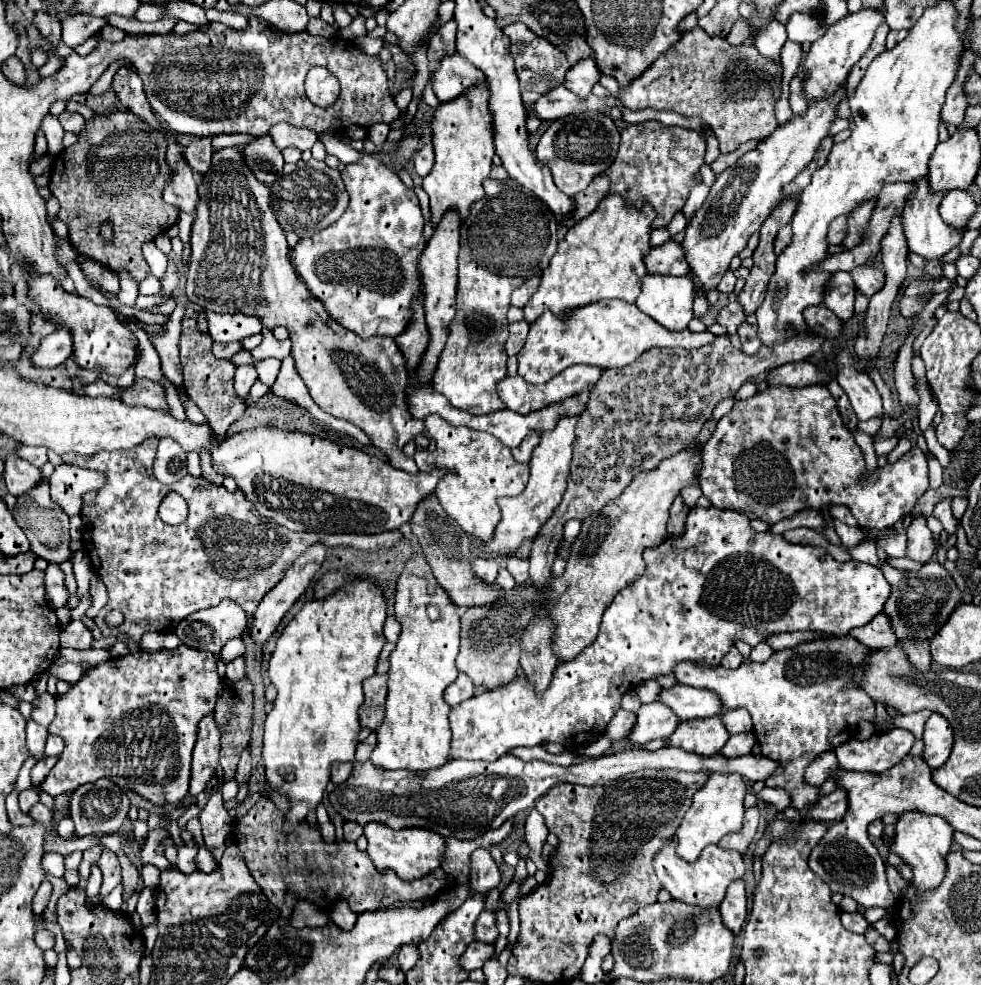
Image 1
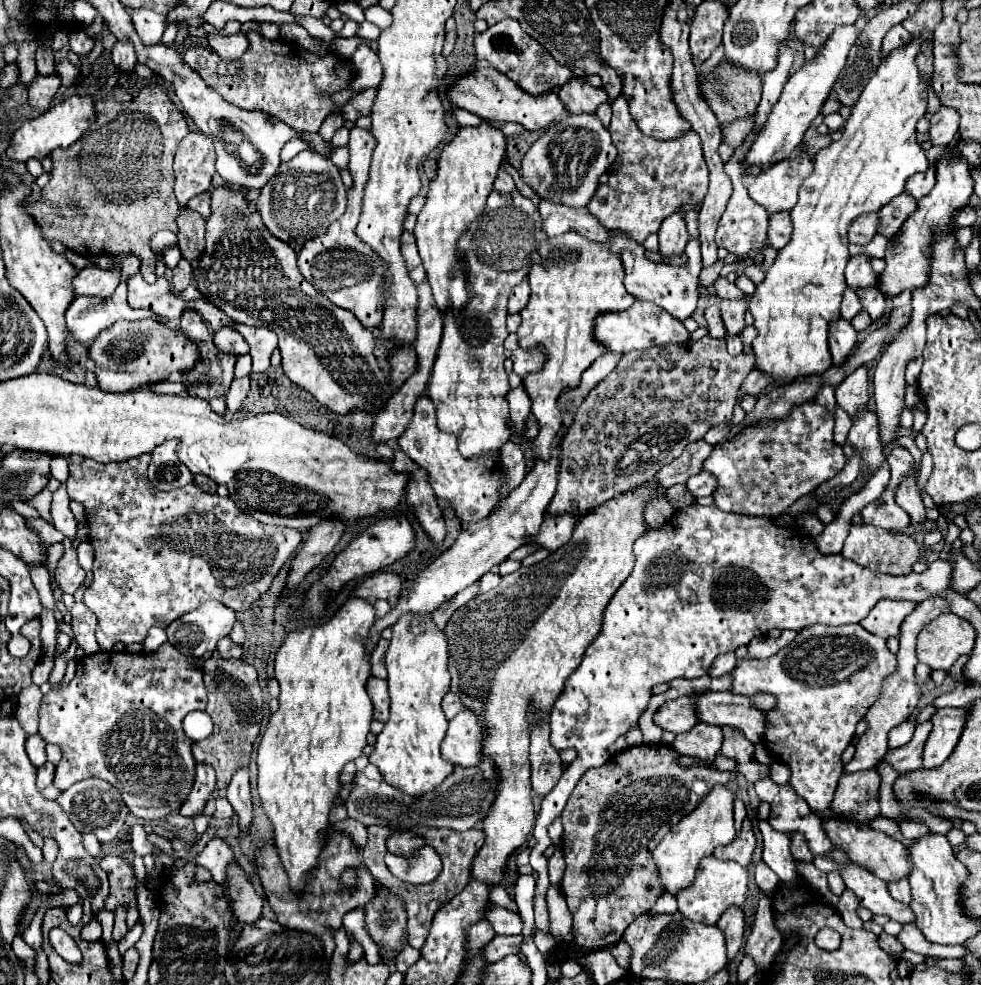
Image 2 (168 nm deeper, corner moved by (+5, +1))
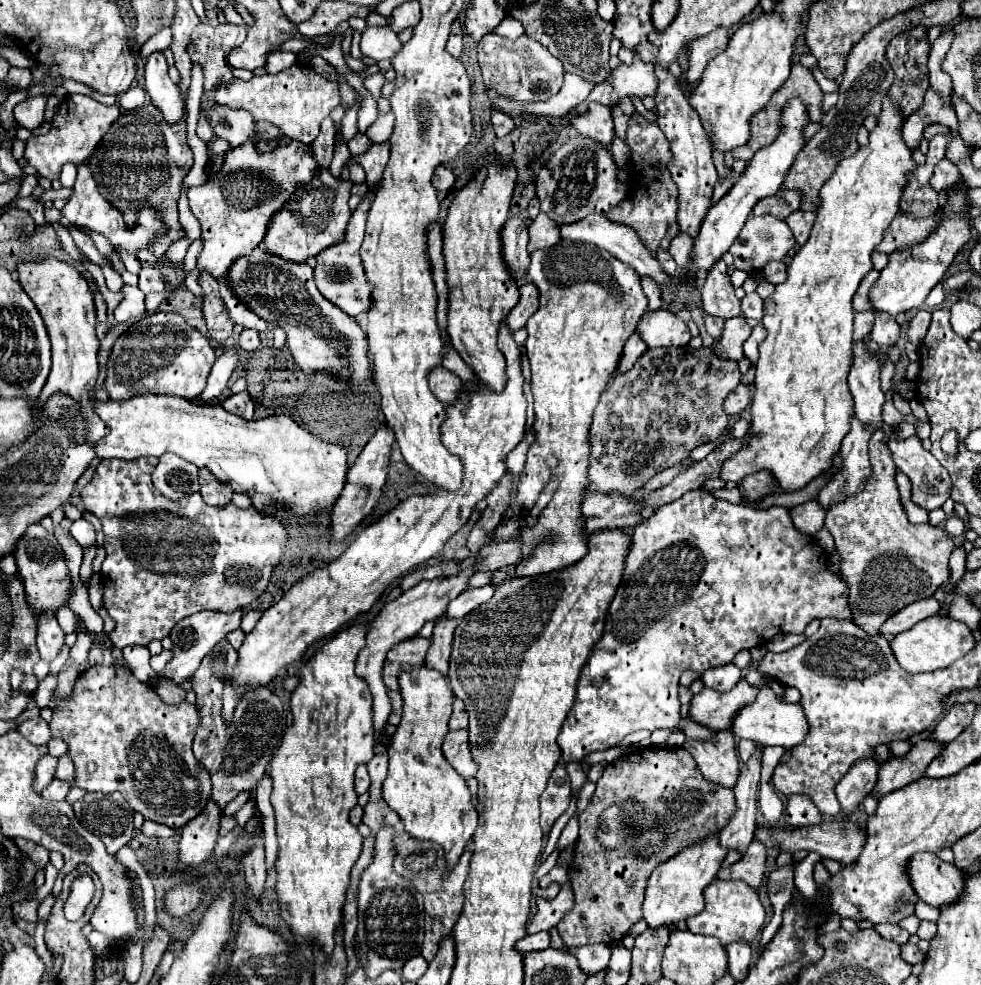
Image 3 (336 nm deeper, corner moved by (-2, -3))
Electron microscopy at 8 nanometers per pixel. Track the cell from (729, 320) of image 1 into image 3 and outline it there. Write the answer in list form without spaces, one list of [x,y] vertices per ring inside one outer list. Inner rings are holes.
[[[706,315],[704,317],[704,325],[706,325],[706,331],[716,339],[720,339],[720,333],[722,333],[722,329],[724,329],[724,321],[722,319],[718,319],[718,317],[712,317],[712,315]]]

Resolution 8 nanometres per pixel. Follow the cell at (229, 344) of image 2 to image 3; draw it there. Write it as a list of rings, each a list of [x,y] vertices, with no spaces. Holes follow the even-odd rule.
[[[244,329],[242,331],[242,339],[240,339],[240,347],[247,352],[255,352],[260,346],[259,333],[254,329]]]

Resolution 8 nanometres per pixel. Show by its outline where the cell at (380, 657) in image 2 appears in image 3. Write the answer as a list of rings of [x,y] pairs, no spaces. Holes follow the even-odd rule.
[[[416,637],[404,643],[398,643],[390,653],[384,663],[384,683],[392,691],[400,691],[398,687],[398,675],[406,671],[408,667],[418,667],[424,663],[426,651],[430,647],[432,639],[426,637]]]

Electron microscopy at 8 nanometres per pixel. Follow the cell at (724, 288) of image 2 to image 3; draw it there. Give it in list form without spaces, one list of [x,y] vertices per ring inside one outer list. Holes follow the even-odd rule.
[[[750,293],[742,299],[742,313],[744,317],[748,319],[756,319],[756,321],[762,321],[762,315],[764,315],[764,299],[760,299],[758,293]]]

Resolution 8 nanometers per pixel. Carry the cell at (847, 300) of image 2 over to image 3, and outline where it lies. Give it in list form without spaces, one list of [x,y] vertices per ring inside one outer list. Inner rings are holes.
[[[860,311],[854,315],[854,343],[862,341],[870,335],[874,325],[874,313],[872,311]]]

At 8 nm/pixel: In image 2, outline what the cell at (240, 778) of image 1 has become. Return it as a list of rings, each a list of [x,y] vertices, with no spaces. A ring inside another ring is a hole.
[[[247,769],[235,771],[235,775],[227,787],[227,801],[233,805],[233,809],[239,815],[239,827],[247,829],[253,819],[253,804]]]

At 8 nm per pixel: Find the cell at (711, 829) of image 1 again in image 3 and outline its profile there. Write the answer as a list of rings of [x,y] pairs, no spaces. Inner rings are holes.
[[[708,835],[702,843],[694,847],[686,847],[682,853],[672,857],[666,863],[656,865],[648,879],[646,895],[644,895],[644,921],[648,923],[648,929],[658,929],[664,925],[686,921],[688,917],[700,913],[704,909],[704,897],[702,891],[706,885],[710,885],[716,879],[716,873],[726,857],[728,849],[724,849],[718,843],[718,835]]]

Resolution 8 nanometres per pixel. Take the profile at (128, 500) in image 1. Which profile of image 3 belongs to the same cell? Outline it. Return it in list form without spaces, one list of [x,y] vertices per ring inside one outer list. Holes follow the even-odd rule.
[[[140,457],[136,461],[102,461],[96,467],[92,481],[80,493],[86,511],[94,513],[102,521],[102,531],[106,535],[104,547],[108,555],[100,573],[104,607],[116,621],[116,629],[108,637],[118,649],[126,645],[148,645],[152,639],[162,639],[180,619],[200,611],[234,613],[238,607],[248,607],[266,589],[270,573],[280,563],[286,543],[286,525],[254,507],[240,509],[232,503],[226,507],[210,507],[198,493],[180,501],[164,499],[154,491],[150,479],[157,463],[156,457]],[[124,515],[132,515],[130,519],[134,519],[134,535],[130,539],[122,537]]]

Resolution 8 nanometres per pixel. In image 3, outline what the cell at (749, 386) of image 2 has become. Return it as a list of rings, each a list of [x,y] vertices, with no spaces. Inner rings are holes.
[[[740,383],[724,401],[724,411],[728,415],[740,415],[750,405],[750,387]]]

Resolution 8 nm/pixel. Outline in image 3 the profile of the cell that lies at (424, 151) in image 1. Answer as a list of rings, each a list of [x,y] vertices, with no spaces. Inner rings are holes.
[[[440,165],[440,167],[434,171],[432,181],[434,181],[434,187],[436,187],[438,191],[450,191],[450,189],[454,187],[454,183],[456,183],[456,177],[454,177],[454,173],[452,173],[448,167]]]

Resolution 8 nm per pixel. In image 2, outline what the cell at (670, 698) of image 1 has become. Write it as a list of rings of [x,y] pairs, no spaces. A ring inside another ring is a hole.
[[[705,691],[697,695],[697,719],[719,727],[737,727],[753,743],[765,733],[765,713],[751,707],[751,699],[733,693],[713,693]]]

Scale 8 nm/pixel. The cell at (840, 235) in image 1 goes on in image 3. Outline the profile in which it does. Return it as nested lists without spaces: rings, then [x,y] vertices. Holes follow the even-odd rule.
[[[898,213],[884,231],[884,239],[876,247],[876,251],[890,255],[898,249],[910,249],[912,245],[926,241],[936,227],[938,227],[936,217],[918,219],[918,217],[908,217],[906,213]]]

